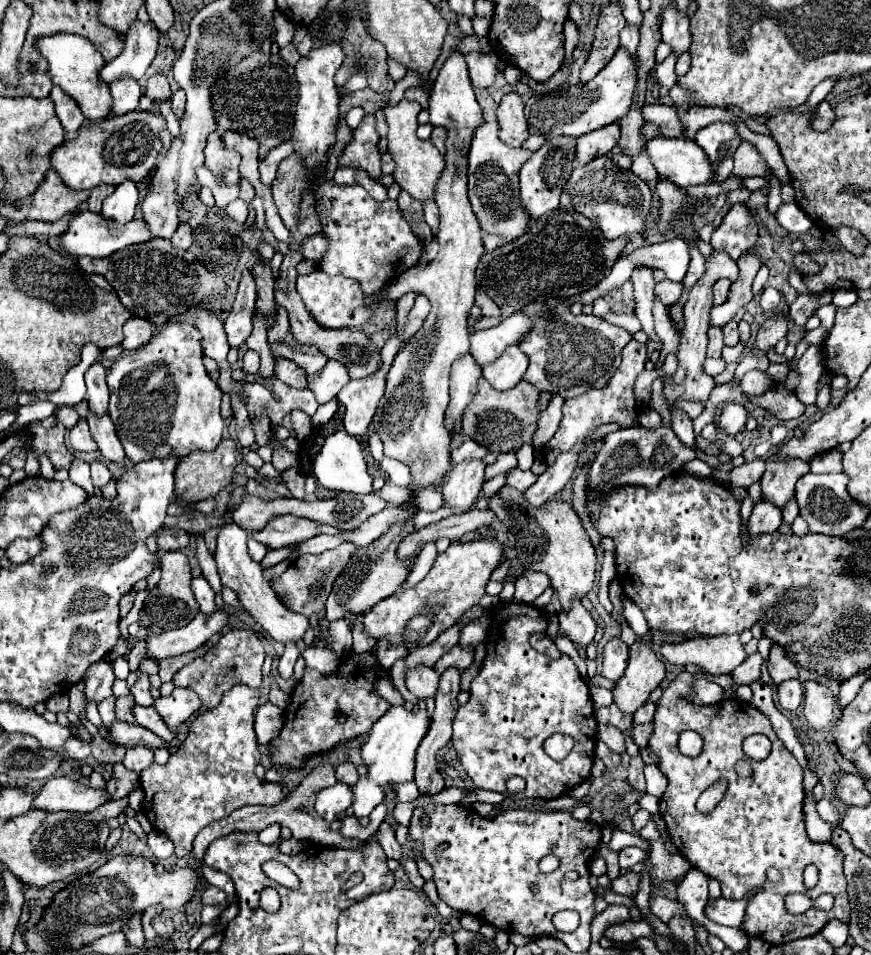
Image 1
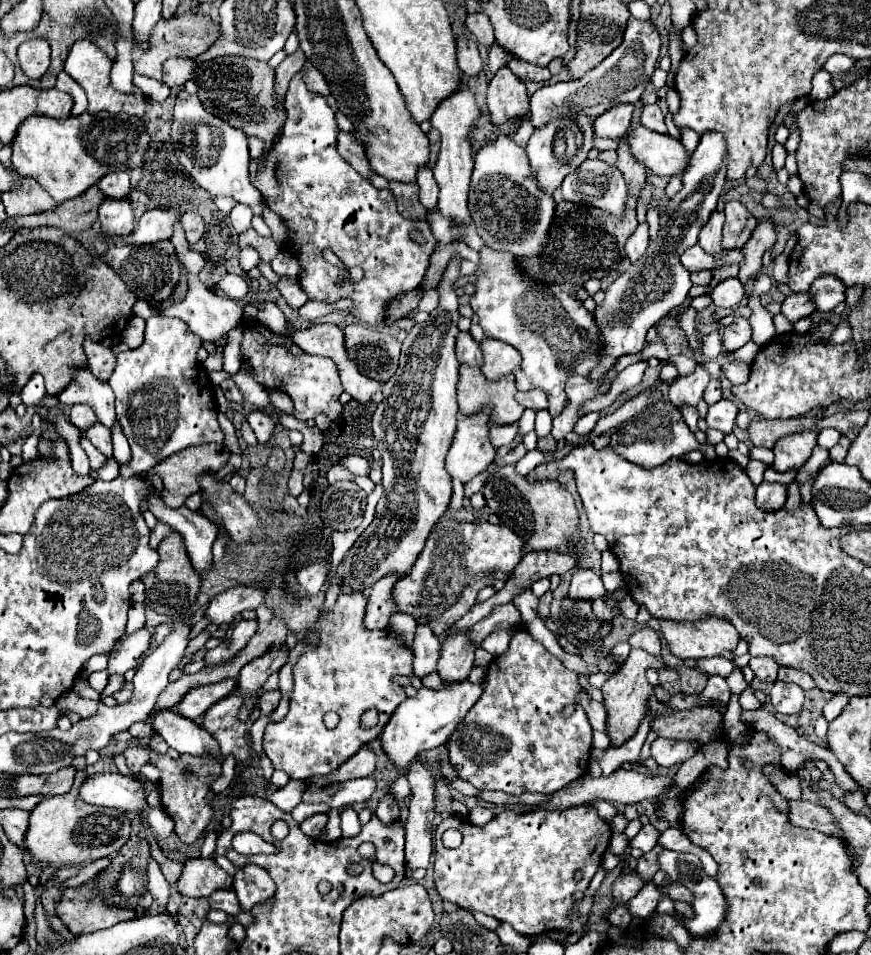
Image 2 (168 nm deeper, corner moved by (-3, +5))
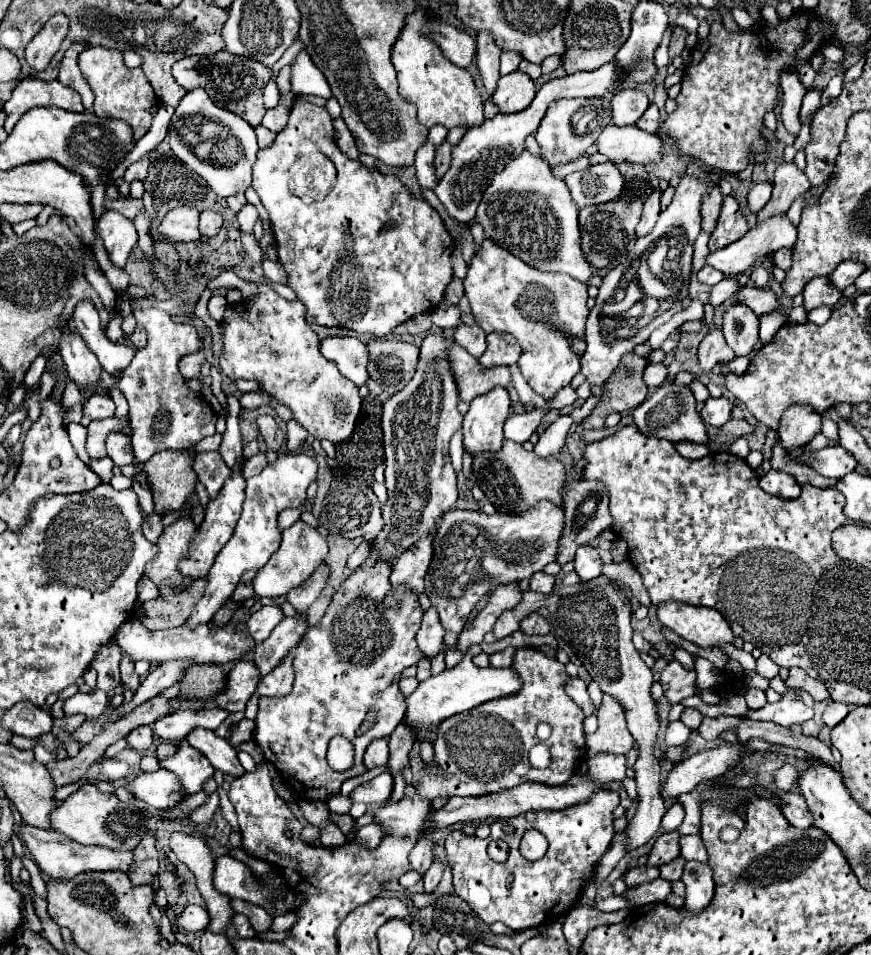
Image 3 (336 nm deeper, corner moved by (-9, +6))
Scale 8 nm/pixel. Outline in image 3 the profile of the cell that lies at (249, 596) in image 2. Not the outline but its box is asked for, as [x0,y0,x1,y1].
[253,521,327,597]

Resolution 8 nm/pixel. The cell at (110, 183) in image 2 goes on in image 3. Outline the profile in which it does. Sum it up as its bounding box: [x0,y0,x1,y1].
[125,153,149,183]

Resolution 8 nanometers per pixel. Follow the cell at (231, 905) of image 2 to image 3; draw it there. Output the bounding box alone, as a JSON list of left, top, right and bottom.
[231,899,273,933]

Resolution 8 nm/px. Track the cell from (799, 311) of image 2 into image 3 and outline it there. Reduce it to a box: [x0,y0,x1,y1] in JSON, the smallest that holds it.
[803,277,843,311]

